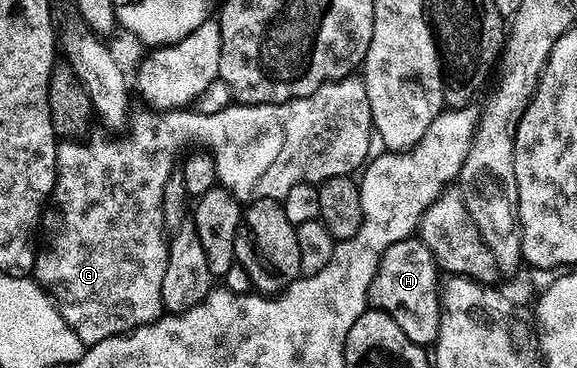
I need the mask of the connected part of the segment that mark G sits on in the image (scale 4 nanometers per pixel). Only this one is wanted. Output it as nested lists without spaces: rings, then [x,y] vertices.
[[[145,109],[146,111],[136,111],[133,110],[130,115],[130,122],[127,124],[126,130],[128,129],[128,135],[124,135],[121,139],[92,139],[89,143],[78,143],[82,141],[64,141],[57,146],[56,149],[56,184],[54,185],[54,189],[52,190],[52,194],[50,196],[50,206],[46,211],[46,227],[48,223],[48,227],[52,231],[43,232],[42,242],[39,244],[37,253],[36,253],[36,269],[34,272],[34,278],[37,283],[41,285],[41,287],[46,290],[49,295],[51,295],[52,299],[55,300],[56,307],[60,311],[62,317],[66,321],[66,325],[70,327],[81,338],[82,342],[86,345],[91,345],[93,343],[101,343],[102,341],[106,341],[110,337],[114,337],[115,335],[126,335],[129,331],[132,331],[136,327],[144,327],[147,323],[154,323],[157,319],[160,318],[162,312],[165,310],[163,297],[162,297],[162,279],[166,274],[167,267],[167,259],[168,259],[168,246],[169,246],[169,236],[165,233],[164,235],[164,217],[166,218],[166,208],[165,201],[163,199],[163,191],[166,189],[166,185],[169,179],[173,178],[174,164],[177,162],[172,157],[172,147],[178,147],[182,151],[183,148],[180,146],[180,135],[184,135],[184,139],[188,139],[188,131],[180,131],[180,123],[176,123],[176,131],[172,131],[172,127],[168,127],[168,119],[172,119],[172,109],[164,109],[164,110],[156,110],[156,109]]]

